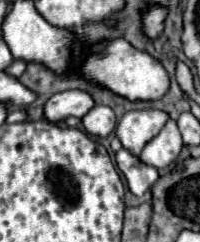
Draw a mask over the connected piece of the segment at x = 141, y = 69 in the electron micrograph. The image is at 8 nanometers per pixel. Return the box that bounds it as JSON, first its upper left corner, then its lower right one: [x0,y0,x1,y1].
[83,39,169,101]

